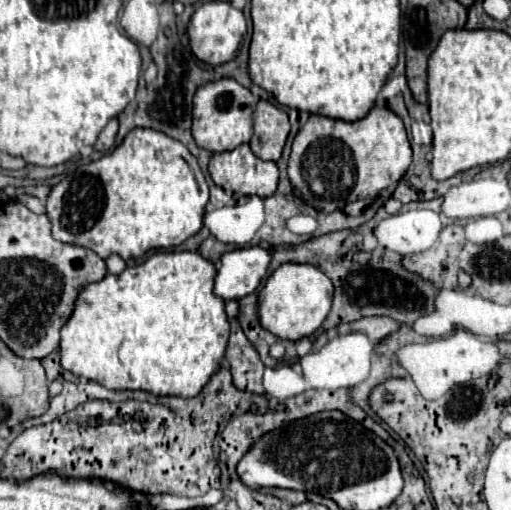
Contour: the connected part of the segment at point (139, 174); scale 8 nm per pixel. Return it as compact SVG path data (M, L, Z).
M133 129L123 143L109 155L87 165L79 165L47 197L47 217L53 225L53 237L61 243L79 245L95 251L101 259L111 253L127 259L143 257L151 249L167 249L181 245L195 235L203 225L203 215L209 200L209 186L195 157L171 137L153 129Z

